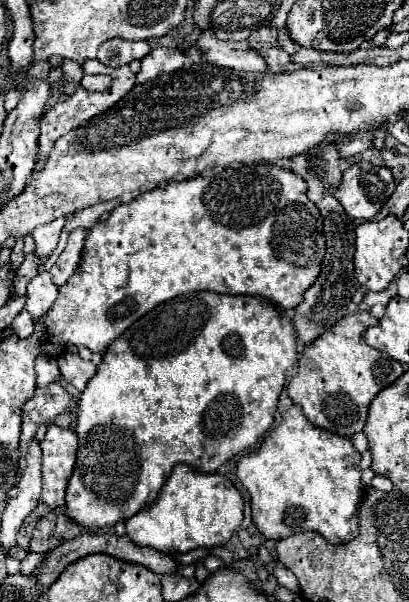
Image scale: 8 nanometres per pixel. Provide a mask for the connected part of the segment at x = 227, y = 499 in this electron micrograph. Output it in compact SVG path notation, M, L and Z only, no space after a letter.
M178 464L156 504L126 520L126 530L136 546L150 546L168 554L186 554L194 548L212 548L228 542L242 522L242 508L242 494L226 476L200 474L186 464Z

